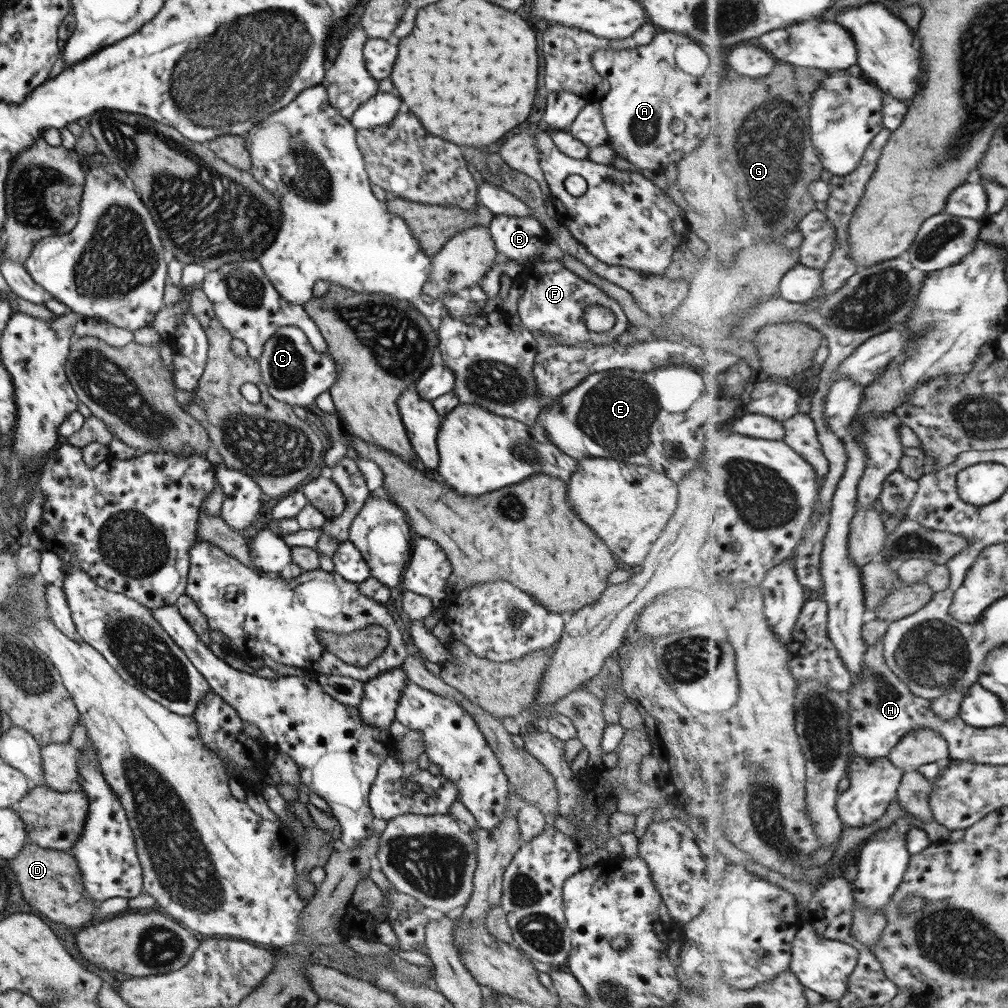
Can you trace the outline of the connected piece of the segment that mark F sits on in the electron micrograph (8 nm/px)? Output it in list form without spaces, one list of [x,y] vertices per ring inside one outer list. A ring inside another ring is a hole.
[[[541,261],[533,266],[527,264],[525,269],[522,269],[518,274],[517,279],[524,286],[523,294],[517,300],[518,318],[527,326],[529,331],[543,331],[547,333],[547,336],[553,337],[556,344],[567,346],[614,344],[616,336],[619,336],[628,326],[628,321],[615,300],[606,296],[595,285],[565,269],[561,261]],[[589,305],[599,305],[615,317],[611,329],[603,332],[587,330],[582,313],[583,309]]]

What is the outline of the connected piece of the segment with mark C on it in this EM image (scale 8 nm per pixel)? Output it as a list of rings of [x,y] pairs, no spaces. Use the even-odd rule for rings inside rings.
[[[295,325],[280,326],[263,343],[258,359],[261,382],[267,387],[268,393],[289,406],[306,407],[313,404],[317,397],[327,392],[341,368],[328,355],[328,349],[315,352],[308,343],[308,337]]]

